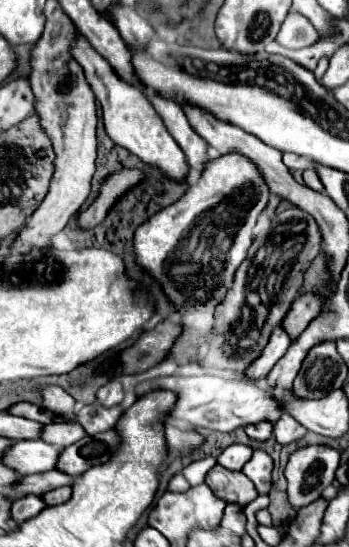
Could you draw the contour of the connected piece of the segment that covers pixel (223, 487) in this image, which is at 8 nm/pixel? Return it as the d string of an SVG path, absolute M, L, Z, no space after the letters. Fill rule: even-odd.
M216 464L208 472L206 484L212 488L214 496L218 496L224 502L240 504L242 508L248 506L258 496L254 484L242 472L230 472L220 464Z

